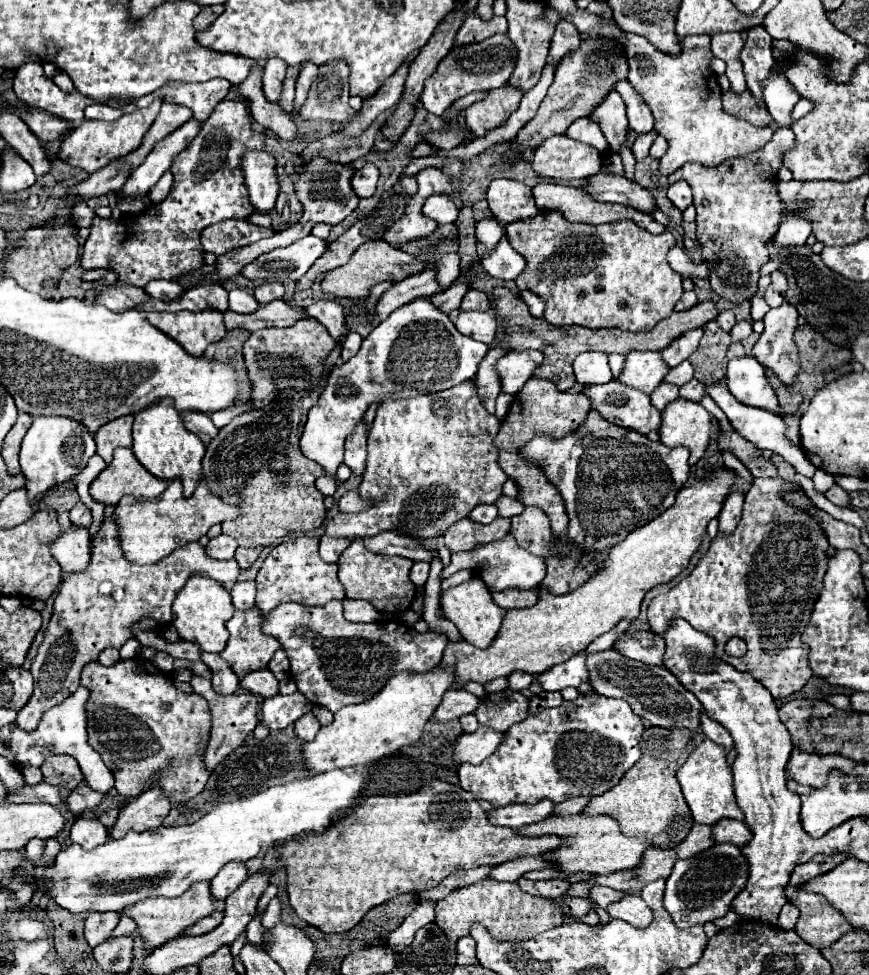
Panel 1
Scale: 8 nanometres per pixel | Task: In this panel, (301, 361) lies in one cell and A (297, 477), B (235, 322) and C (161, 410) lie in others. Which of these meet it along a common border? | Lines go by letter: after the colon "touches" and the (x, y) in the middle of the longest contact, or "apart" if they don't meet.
A: touches (287, 388)
B: touches (292, 323)
C: apart

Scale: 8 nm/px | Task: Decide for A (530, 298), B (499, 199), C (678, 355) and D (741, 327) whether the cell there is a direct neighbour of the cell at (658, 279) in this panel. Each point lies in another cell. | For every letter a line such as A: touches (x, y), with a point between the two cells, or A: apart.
A: touches (537, 295)
B: touches (524, 218)
C: apart
D: apart

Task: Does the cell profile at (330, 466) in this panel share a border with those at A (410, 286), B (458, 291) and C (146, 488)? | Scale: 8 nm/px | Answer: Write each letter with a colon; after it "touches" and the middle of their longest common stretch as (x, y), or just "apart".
A: touches (405, 303)
B: touches (437, 306)
C: apart

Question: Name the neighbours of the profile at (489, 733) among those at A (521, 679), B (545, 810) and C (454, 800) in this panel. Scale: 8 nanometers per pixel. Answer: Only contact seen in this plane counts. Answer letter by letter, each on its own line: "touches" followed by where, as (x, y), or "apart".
A: apart
B: apart
C: apart

